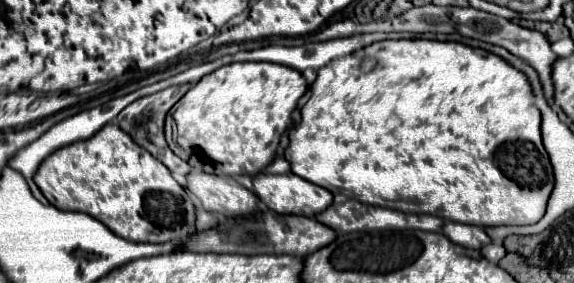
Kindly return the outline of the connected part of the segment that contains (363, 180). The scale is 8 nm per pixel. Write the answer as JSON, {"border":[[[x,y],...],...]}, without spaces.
{"border":[[[385,40],[385,42],[375,42],[353,56],[341,56],[331,60],[331,64],[317,70],[317,80],[311,86],[311,98],[301,108],[301,122],[289,132],[289,146],[285,148],[283,156],[289,162],[293,174],[329,190],[331,194],[345,192],[347,198],[359,200],[363,204],[375,204],[399,212],[433,214],[443,220],[473,224],[481,228],[505,226],[505,224],[527,226],[539,222],[545,214],[545,206],[553,190],[553,166],[541,142],[541,114],[533,102],[527,76],[523,76],[523,72],[511,68],[507,62],[499,60],[499,56],[491,52],[457,44],[457,42]]]}

